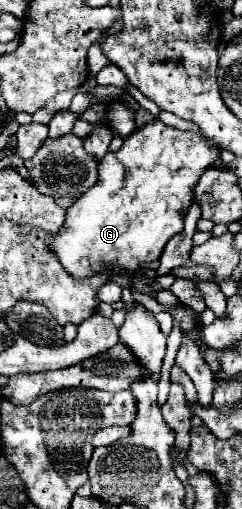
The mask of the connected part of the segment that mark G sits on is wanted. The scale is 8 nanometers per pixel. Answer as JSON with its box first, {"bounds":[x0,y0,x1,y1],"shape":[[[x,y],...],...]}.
{"bounds":[44,121,220,279],"shape":[[[154,121],[154,123],[150,123],[150,125],[146,125],[146,127],[138,129],[138,131],[134,131],[132,135],[124,137],[124,143],[122,143],[120,151],[116,151],[116,153],[106,153],[106,155],[104,155],[104,159],[102,159],[100,165],[98,165],[98,181],[96,181],[96,185],[94,185],[92,189],[88,189],[78,201],[74,201],[74,205],[66,211],[66,221],[64,221],[62,229],[60,229],[54,237],[46,239],[44,243],[50,247],[52,253],[56,253],[56,257],[58,257],[60,263],[62,263],[62,267],[64,267],[74,279],[88,279],[88,277],[98,275],[98,273],[138,273],[140,267],[146,267],[148,263],[158,261],[160,255],[162,255],[164,245],[166,245],[174,235],[178,235],[178,233],[182,231],[182,225],[184,225],[184,209],[192,203],[192,187],[196,185],[196,179],[200,179],[200,175],[204,173],[204,169],[206,169],[212,161],[216,161],[218,157],[220,157],[220,151],[218,151],[218,149],[210,149],[210,147],[206,145],[204,137],[194,135],[194,133],[190,133],[190,131],[180,131],[180,129],[174,129],[174,127],[166,127],[166,125],[162,125],[160,121]]]}

